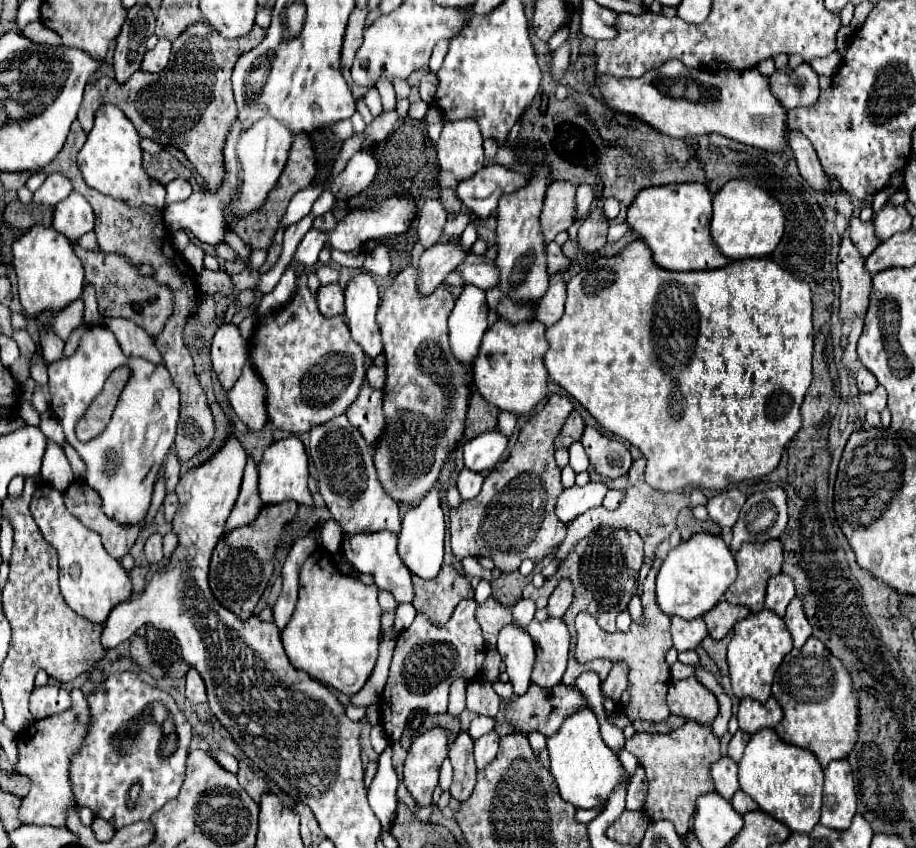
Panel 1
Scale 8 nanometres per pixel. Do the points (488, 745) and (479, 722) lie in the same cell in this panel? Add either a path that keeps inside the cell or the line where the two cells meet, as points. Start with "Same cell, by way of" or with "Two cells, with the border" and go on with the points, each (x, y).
Two cells, with the border (475, 742), (480, 737), (483, 737), (484, 735), (490, 733), (490, 731), (494, 730)

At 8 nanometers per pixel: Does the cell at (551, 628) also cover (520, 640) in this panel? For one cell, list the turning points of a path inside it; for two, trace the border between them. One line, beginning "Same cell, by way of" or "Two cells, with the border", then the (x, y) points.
Two cells, with the border (525, 628), (536, 648), (536, 660), (530, 675), (531, 684)

